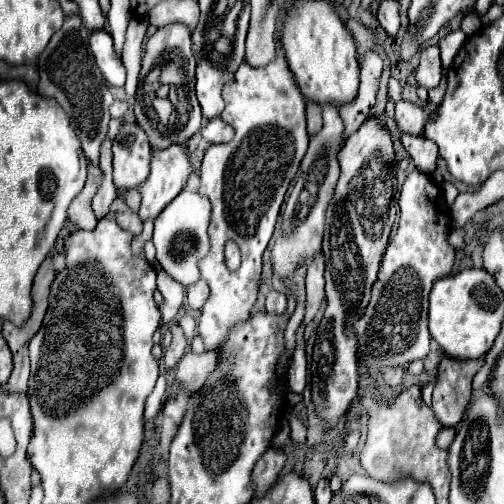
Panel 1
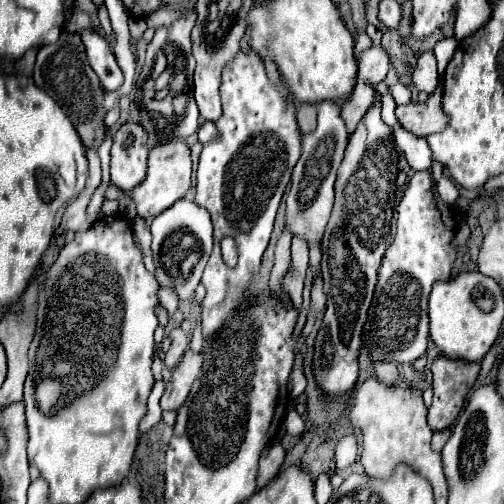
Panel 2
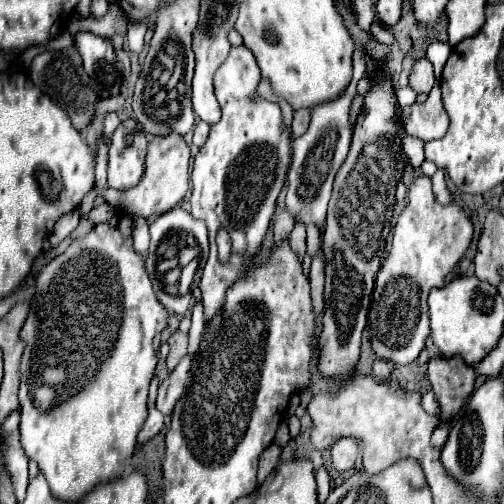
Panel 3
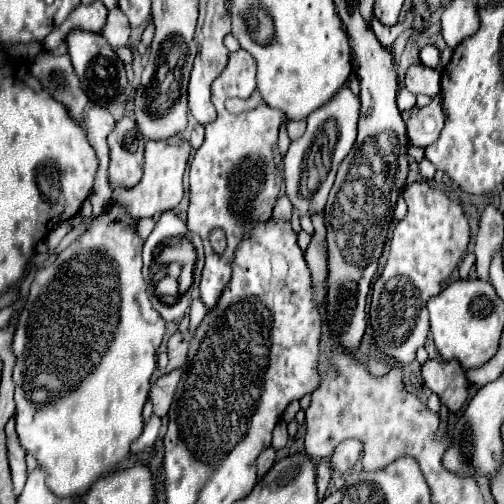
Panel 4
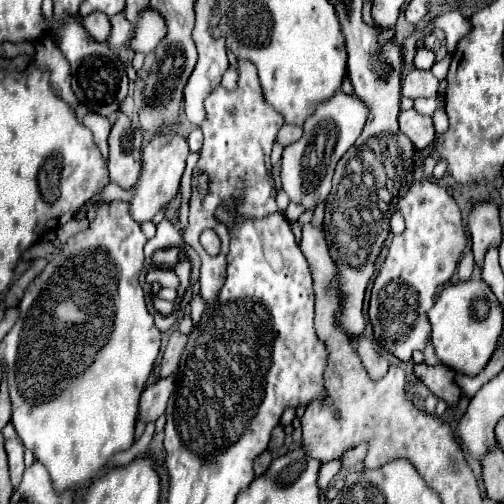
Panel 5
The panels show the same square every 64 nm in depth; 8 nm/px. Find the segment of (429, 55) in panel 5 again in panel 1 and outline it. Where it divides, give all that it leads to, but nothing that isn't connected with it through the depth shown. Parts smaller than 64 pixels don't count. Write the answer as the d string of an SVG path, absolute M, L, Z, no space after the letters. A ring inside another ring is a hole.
M456 30L456 32L450 32L448 36L444 36L444 38L438 42L440 60L442 60L442 68L444 68L444 70L452 64L454 56L456 56L456 52L460 50L460 44L464 44L464 40L466 40L466 34L460 32L460 30Z

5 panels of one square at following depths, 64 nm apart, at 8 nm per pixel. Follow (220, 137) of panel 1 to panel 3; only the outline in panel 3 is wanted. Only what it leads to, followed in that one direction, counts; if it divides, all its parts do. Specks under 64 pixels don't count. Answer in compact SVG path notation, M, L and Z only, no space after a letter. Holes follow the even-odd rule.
M198 122L196 128L194 128L194 132L192 132L192 142L194 142L196 146L202 146L202 144L206 142L206 138L208 138L208 130L210 130L210 124Z

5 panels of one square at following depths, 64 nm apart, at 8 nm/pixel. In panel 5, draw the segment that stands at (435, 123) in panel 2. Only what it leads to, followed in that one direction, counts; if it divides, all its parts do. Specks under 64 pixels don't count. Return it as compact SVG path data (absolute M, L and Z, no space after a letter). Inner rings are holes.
M414 108L408 112L400 112L398 122L400 122L400 130L412 140L412 144L418 150L424 150L436 138L432 118L418 114Z

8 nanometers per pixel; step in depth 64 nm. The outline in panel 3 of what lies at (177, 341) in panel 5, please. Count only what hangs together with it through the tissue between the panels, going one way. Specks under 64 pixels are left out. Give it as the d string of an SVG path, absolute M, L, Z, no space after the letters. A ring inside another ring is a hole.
M174 332L168 338L168 344L170 344L170 354L168 354L166 366L168 366L168 372L172 372L178 366L178 362L188 354L188 334Z

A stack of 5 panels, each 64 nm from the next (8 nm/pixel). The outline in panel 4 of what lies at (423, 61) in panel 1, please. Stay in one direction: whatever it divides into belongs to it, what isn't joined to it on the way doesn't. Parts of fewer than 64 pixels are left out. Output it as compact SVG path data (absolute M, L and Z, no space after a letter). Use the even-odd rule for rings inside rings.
M412 64L404 78L404 88L412 94L436 96L440 92L440 72L424 68L422 64Z

